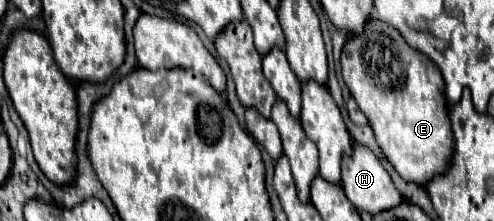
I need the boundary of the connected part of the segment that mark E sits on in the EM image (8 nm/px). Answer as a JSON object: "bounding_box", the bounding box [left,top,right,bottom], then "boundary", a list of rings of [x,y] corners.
{"bounding_box":[341,20,455,186],"boundary":[[[381,20],[367,22],[359,36],[347,40],[341,66],[351,96],[367,116],[383,156],[397,174],[417,186],[425,186],[431,178],[445,174],[451,166],[455,140],[439,68],[425,54],[409,48],[403,36]]]}

